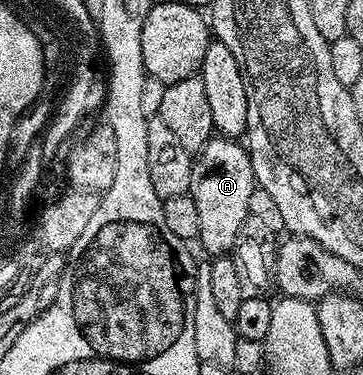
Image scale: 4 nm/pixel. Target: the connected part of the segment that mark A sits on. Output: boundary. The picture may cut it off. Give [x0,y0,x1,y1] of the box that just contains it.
[188,135,254,255]

